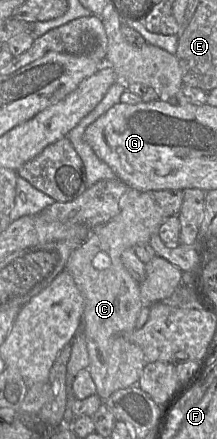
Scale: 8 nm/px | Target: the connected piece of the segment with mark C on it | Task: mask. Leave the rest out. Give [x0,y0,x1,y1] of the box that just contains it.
[65,189,166,401]

